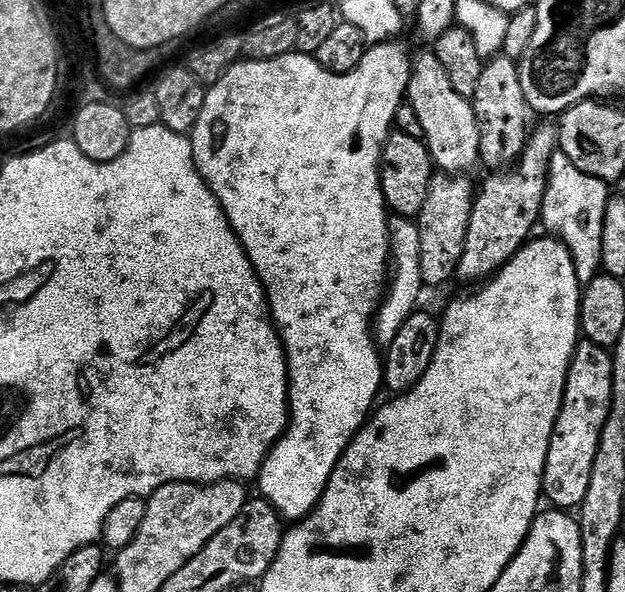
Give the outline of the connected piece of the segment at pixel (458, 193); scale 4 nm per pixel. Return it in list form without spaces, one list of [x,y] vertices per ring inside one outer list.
[[[440,172],[434,173],[433,183],[431,184],[431,192],[427,192],[427,200],[423,204],[423,212],[418,214],[415,221],[419,228],[419,268],[423,272],[423,280],[425,286],[441,286],[444,282],[454,281],[457,278],[457,269],[459,268],[459,260],[463,260],[463,244],[467,244],[467,224],[471,220],[471,212],[473,211],[473,199],[475,197],[475,186],[469,183],[470,179],[465,176],[458,176],[455,174],[442,174]]]

